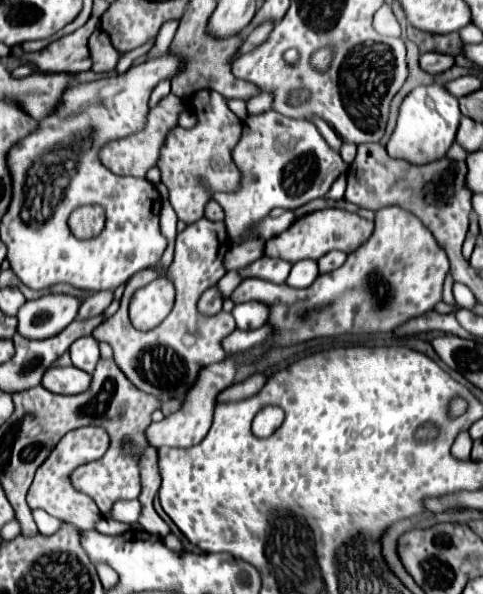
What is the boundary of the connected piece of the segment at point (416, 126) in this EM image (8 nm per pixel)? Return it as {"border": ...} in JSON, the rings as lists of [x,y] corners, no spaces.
{"border":[[[431,83],[415,87],[401,103],[395,131],[387,143],[387,153],[395,159],[409,159],[411,163],[429,163],[447,153],[451,147],[461,111],[457,97],[447,91],[447,83]]]}

